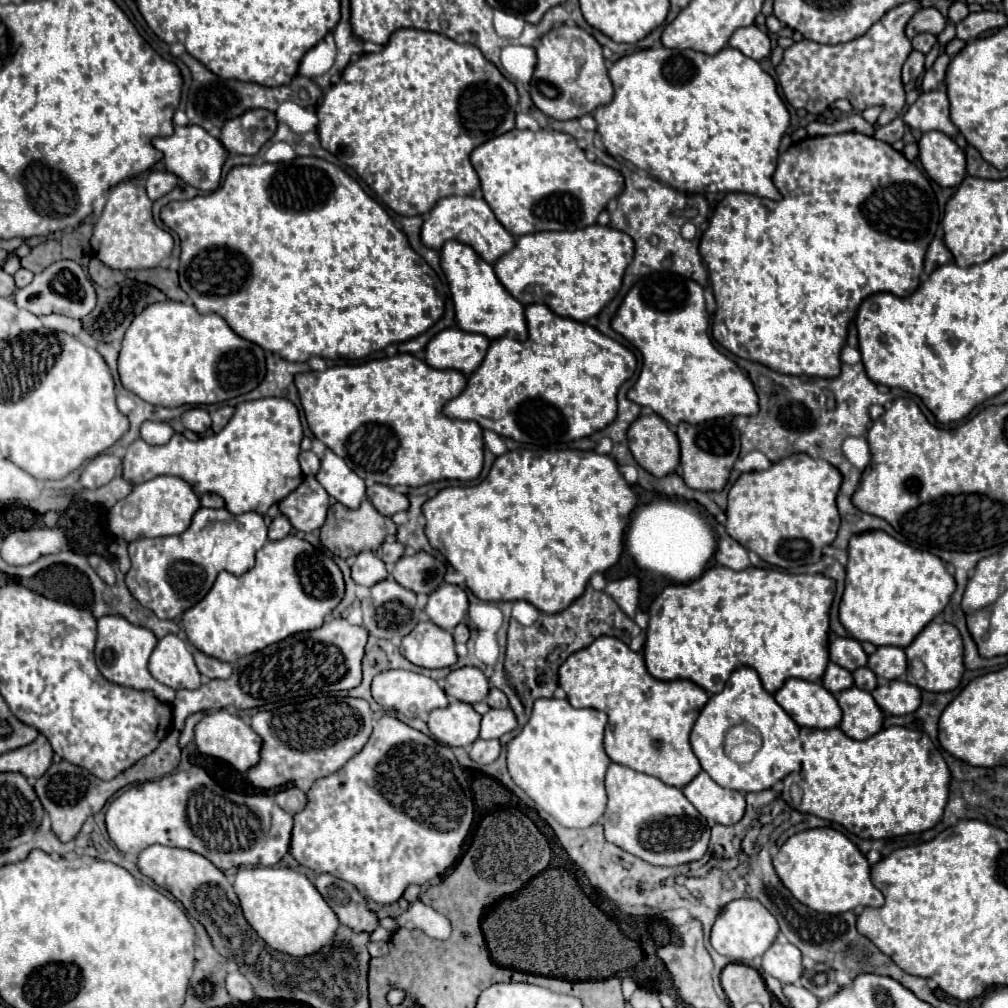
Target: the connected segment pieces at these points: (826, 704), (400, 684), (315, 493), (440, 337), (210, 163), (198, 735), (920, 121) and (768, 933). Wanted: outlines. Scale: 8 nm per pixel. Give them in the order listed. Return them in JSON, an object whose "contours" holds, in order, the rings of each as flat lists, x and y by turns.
{"contours":[[[788,679,774,697,778,705,800,727,832,729,842,719,842,711,836,697,820,683,810,683,804,679]],[[400,669,398,671,384,671,384,673,376,675,372,681,372,697,384,709,394,709,394,711,402,713,404,717,420,717,424,713,430,713,432,709,448,705,448,697,446,697,444,689,438,685,438,681,424,677,420,673,400,671]],[[306,477,296,491,278,503,278,507,290,519,294,529,310,533,324,525,330,507,330,495,314,477]],[[458,327,440,331,426,345,426,363,434,369,456,369,470,375,480,367,490,339,478,333,466,333]],[[186,125,186,127,174,127,174,133,170,137,156,137,152,139,152,145,162,151,166,169,178,175,188,185,202,189,202,191,214,191,220,185,222,179,222,165,226,161,226,149,224,145,212,137,208,131,204,131,200,125]],[[216,711,206,715,194,729,194,741,198,745,198,751,210,757,218,757,222,761,228,761,232,767,236,767,238,771,246,773,248,769,252,769,258,761,260,761,260,747,262,747,262,739,252,731,252,727,240,719,238,715,232,715,228,711]],[[936,89,930,93,922,93,904,113,904,123,922,133,926,131,942,131,956,133,958,127,950,119,950,101,946,91]],[[734,899,718,915,712,927,712,947,726,957,732,957,738,963,750,963,754,957,762,957,764,951,774,943,778,935,776,917,756,899]]]}

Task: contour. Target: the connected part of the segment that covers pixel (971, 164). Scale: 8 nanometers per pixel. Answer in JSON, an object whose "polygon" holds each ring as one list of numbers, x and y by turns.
{"polygon":[[968,145,968,157,966,157,966,163,968,163,968,175,972,177,982,177,982,179,1000,179,1000,171,996,167,992,167,990,163,986,163,980,153]]}

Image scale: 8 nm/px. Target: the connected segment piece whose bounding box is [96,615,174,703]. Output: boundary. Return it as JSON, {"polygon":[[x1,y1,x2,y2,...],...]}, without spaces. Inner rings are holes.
{"polygon":[[104,615,98,619,98,641,96,641,98,669,112,683,120,683,134,689,152,689,160,701,172,703,174,689,158,683,148,671,148,657,154,651,156,643,158,639,150,629,134,625,122,615]]}

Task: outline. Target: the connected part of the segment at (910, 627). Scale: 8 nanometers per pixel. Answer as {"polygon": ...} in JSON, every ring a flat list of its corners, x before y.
{"polygon":[[866,531,850,539,840,623,858,641,908,647,944,611,954,591,956,581,940,557,928,549,898,541,886,531]]}

